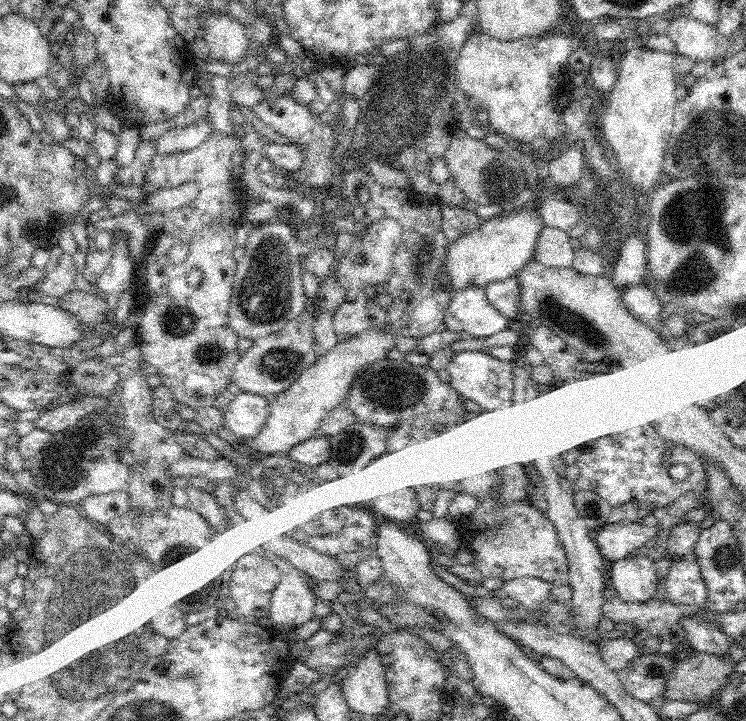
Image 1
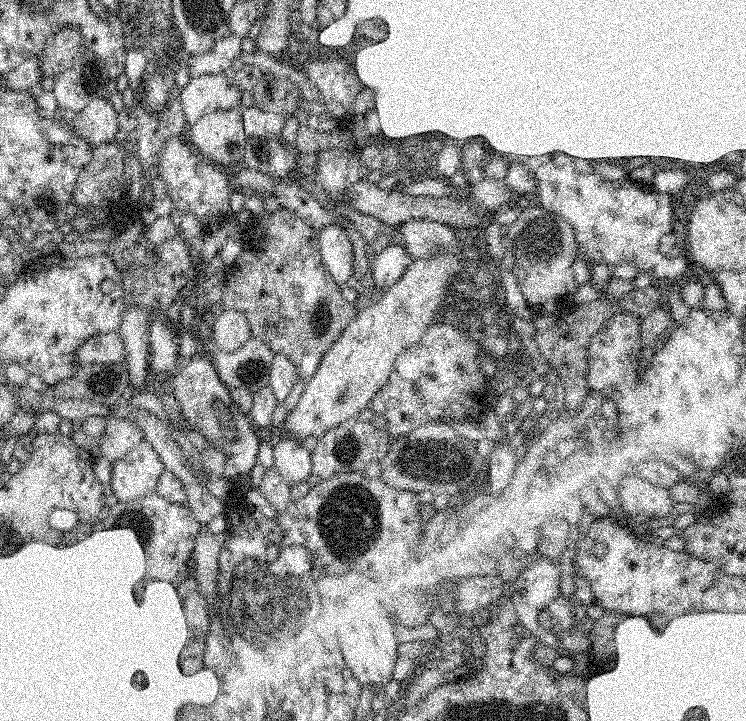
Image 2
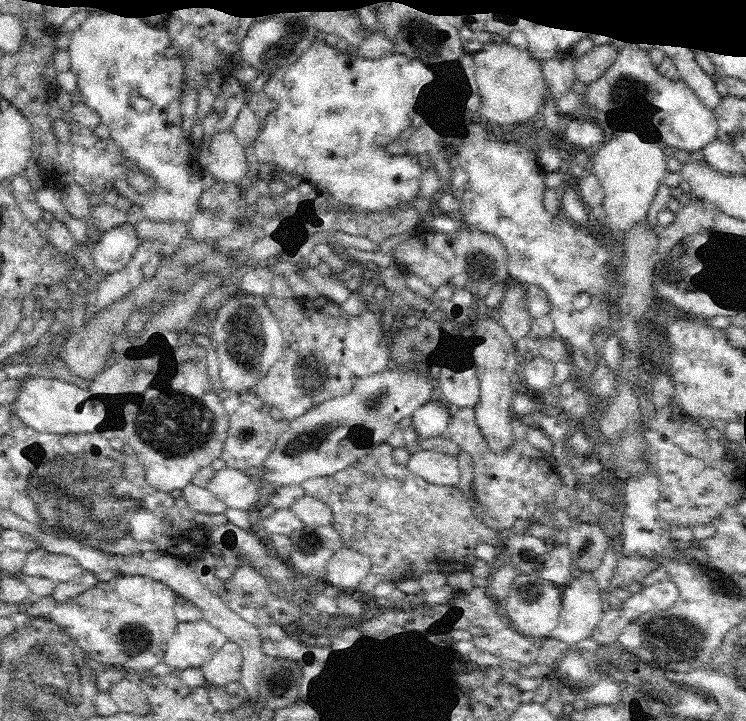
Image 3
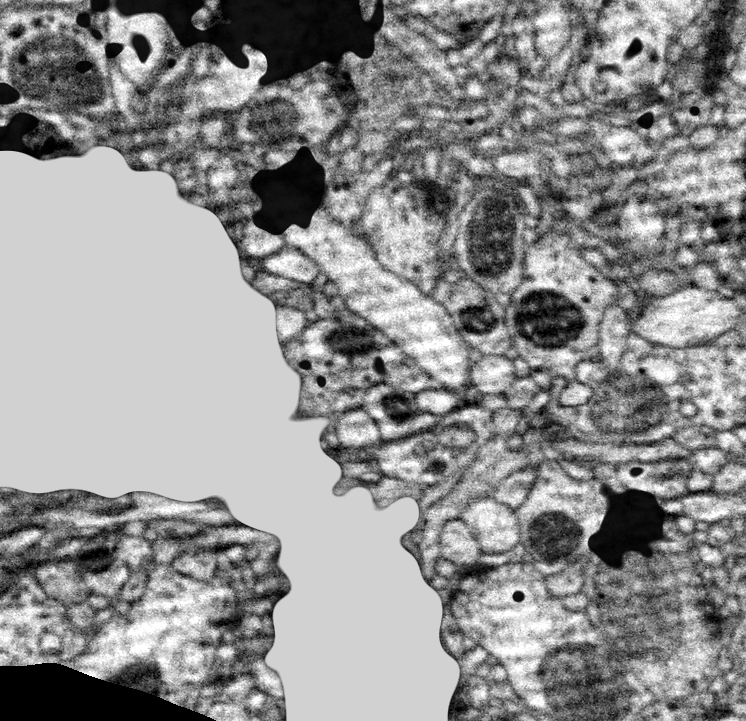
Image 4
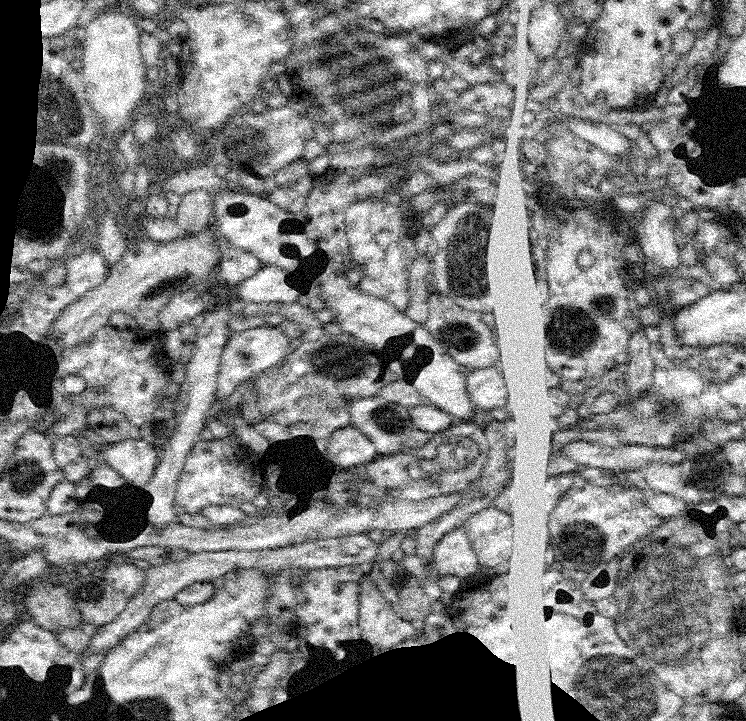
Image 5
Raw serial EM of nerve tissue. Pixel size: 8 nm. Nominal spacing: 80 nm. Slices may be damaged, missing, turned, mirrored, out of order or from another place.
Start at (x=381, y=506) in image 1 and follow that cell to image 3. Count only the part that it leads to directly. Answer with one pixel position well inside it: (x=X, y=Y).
(x=346, y=570)

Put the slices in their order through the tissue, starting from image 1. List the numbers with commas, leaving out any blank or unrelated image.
1, 5, 4, 2, 3

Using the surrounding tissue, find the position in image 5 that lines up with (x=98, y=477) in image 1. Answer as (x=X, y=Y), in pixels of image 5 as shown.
(x=669, y=474)

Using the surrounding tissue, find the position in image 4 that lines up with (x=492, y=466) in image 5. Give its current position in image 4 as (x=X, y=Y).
(x=496, y=453)

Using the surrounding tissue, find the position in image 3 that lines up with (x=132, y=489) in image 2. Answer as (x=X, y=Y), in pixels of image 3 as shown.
(x=177, y=643)

